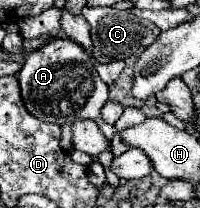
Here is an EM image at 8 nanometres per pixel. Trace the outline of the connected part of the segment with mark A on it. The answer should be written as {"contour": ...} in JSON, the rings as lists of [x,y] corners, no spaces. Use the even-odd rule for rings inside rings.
{"contour":[[[59,38],[59,40],[51,40],[43,48],[31,52],[25,58],[23,68],[19,70],[17,80],[21,84],[23,102],[35,118],[39,118],[43,122],[53,122],[59,126],[89,118],[99,124],[107,142],[113,140],[115,126],[103,122],[103,118],[101,118],[101,108],[109,98],[109,88],[99,78],[91,56],[77,42]]]}

